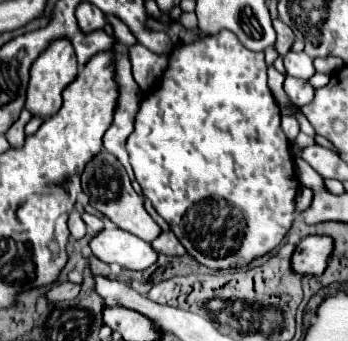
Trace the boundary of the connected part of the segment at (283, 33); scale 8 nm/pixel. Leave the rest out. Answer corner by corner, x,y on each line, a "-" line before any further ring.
275,18
275,20
273,20
273,28
275,28
275,32
277,32
277,42
275,42
273,46
275,46
275,50
277,50
281,56
285,56
285,54
289,52
291,44
293,44
295,36
293,36
291,28
289,28
289,26
285,26
279,18

